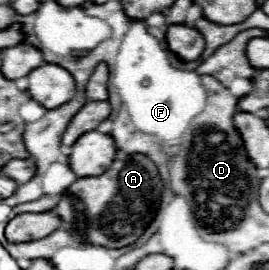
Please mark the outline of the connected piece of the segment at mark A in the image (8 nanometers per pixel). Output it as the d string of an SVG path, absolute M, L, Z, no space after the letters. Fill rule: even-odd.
M130 155L116 159L108 171L98 177L76 179L54 207L56 215L70 225L70 235L78 243L94 243L102 247L132 245L152 223L162 193L162 177L154 161L146 155Z

